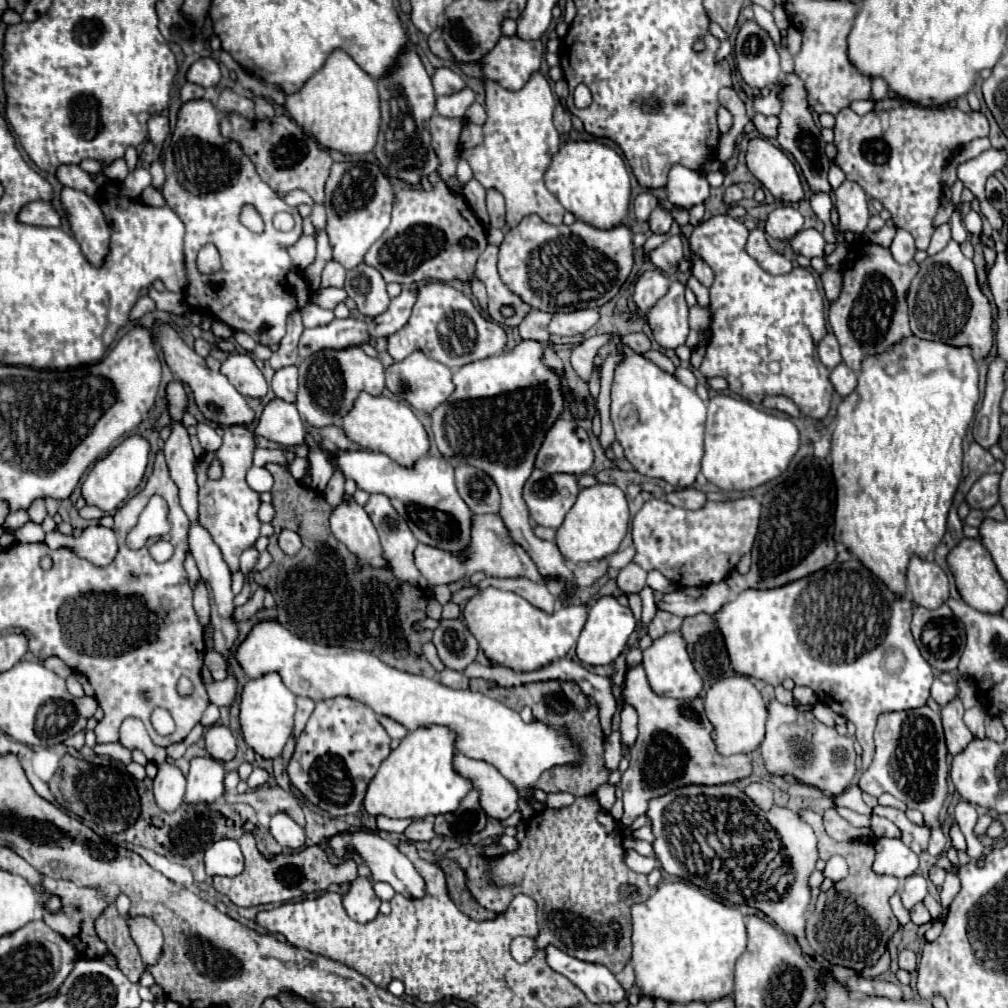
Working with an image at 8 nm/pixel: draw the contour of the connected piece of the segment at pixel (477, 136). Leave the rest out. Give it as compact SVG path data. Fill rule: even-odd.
M465 124L463 132L461 132L461 144L463 148L473 148L477 144L483 142L483 128L479 124Z

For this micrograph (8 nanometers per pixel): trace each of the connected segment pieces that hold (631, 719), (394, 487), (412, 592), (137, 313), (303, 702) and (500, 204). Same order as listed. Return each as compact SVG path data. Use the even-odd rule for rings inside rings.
M621 684L621 696L619 696L619 700L621 700L621 742L627 746L633 746L633 742L637 738L637 712L625 700L623 688L625 688L625 684Z
M339 452L331 464L339 466L345 478L353 478L357 486L369 494L381 492L387 494L401 514L407 520L413 536L427 546L451 552L461 562L469 558L467 550L471 544L471 524L473 512L467 508L465 500L459 496L453 478L453 464L443 456L423 456L413 466L401 466L381 452Z
M267 464L265 466L275 484L271 488L271 504L275 510L275 518L271 520L271 526L275 528L275 534L269 536L269 554L273 556L273 564L265 568L263 572L255 572L253 578L257 584L263 584L277 602L277 620L291 630L295 636L309 640L311 638L317 644L329 644L329 646L345 646L345 648L361 648L367 652L373 652L383 660L385 664L399 668L403 672L421 674L427 678L435 678L433 666L423 656L423 644L431 640L431 630L415 630L413 624L419 620L425 620L425 608L427 608L427 596L421 588L399 582L387 568L375 568L375 566L359 566L359 558L351 554L341 542L337 542L329 530L329 520L325 518L325 498L317 494L313 488L301 486L287 470L287 466ZM281 530L297 530L297 534L303 540L303 548L295 556L287 556L277 546L277 536Z
M139 298L137 304L135 304L133 310L131 310L131 322L137 322L143 314L151 312L153 308L155 308L155 302L153 302L151 298Z
M297 698L297 712L295 712L295 730L293 736L297 738L301 734L301 730L305 728L311 712L315 708L315 702L311 698Z
M495 188L487 190L487 210L489 210L489 218L491 218L491 226L505 230L505 200L503 194L497 192Z

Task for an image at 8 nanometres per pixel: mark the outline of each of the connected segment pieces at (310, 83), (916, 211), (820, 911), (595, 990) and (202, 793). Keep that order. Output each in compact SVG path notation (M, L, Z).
M335 48L323 68L315 72L299 92L289 94L285 106L291 118L309 132L321 146L343 154L371 152L379 134L379 92L377 82L341 48Z
M883 98L865 116L843 108L835 120L835 164L845 172L847 180L857 182L867 196L877 198L891 212L897 228L913 234L919 250L927 250L933 234L931 222L941 204L943 166L957 148L989 134L985 114L961 112L955 106L927 108L905 98Z
M801 810L799 818L807 822L817 836L819 858L827 856L843 856L849 864L849 874L835 882L835 886L827 892L821 892L815 904L815 918L807 920L805 936L813 952L827 958L831 964L847 966L853 970L863 970L865 966L873 966L887 948L889 938L897 932L899 922L891 912L889 898L895 894L899 886L899 878L895 876L879 876L873 872L875 848L871 842L837 842L833 840L825 828L821 814L813 810Z
M549 946L545 952L549 966L555 972L567 976L577 988L581 988L591 1002L621 1002L625 998L625 990L607 966L575 960L573 956L567 956L555 946Z
M211 756L207 758L193 758L191 768L187 774L187 792L185 802L215 802L223 796L225 786L225 764L221 760L215 760Z

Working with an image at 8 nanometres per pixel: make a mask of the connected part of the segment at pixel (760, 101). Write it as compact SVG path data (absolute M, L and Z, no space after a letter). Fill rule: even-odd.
M773 88L767 98L763 98L763 96L761 96L761 98L751 96L751 100L753 100L755 112L761 112L761 114L765 114L765 116L777 114L777 112L781 110L781 102L779 102L779 98L777 98L777 88Z

